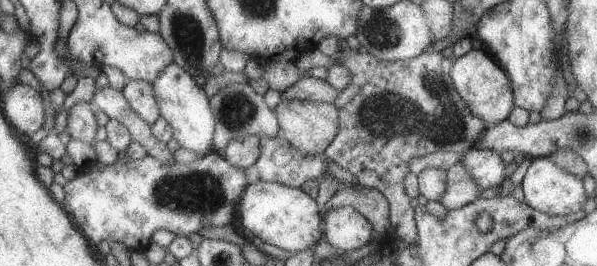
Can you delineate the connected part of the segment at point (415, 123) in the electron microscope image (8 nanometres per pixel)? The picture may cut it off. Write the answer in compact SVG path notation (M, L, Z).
M430 47L413 59L394 62L350 49L339 51L333 55L335 56L345 57L335 64L341 64L349 70L350 82L338 91L338 96L332 103L337 110L338 130L323 154L341 169L349 171L361 186L375 188L387 198L388 218L395 236L412 244L416 238L415 209L411 208L410 198L403 192L403 177L410 172L410 161L436 151L452 151L463 155L471 149L476 137L487 125L478 117L472 116L457 95L450 76L453 60L431 51Z

